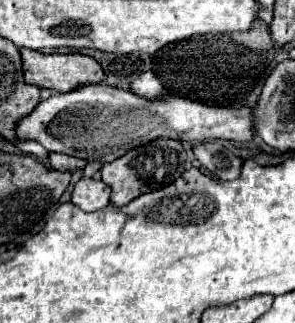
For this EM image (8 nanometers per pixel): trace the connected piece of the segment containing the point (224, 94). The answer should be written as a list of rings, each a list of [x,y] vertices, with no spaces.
[[[256,19],[246,33],[190,37],[176,45],[170,43],[152,57],[152,71],[168,93],[202,101],[206,105],[254,107],[268,71],[272,69],[272,61],[276,67],[278,55],[268,25],[262,19]]]

